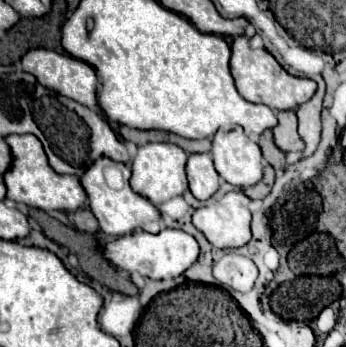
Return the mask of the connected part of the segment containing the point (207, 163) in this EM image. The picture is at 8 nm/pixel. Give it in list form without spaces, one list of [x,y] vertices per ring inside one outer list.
[[[192,153],[186,163],[186,175],[188,187],[196,199],[208,201],[216,193],[220,175],[216,173],[212,157],[208,153]]]

